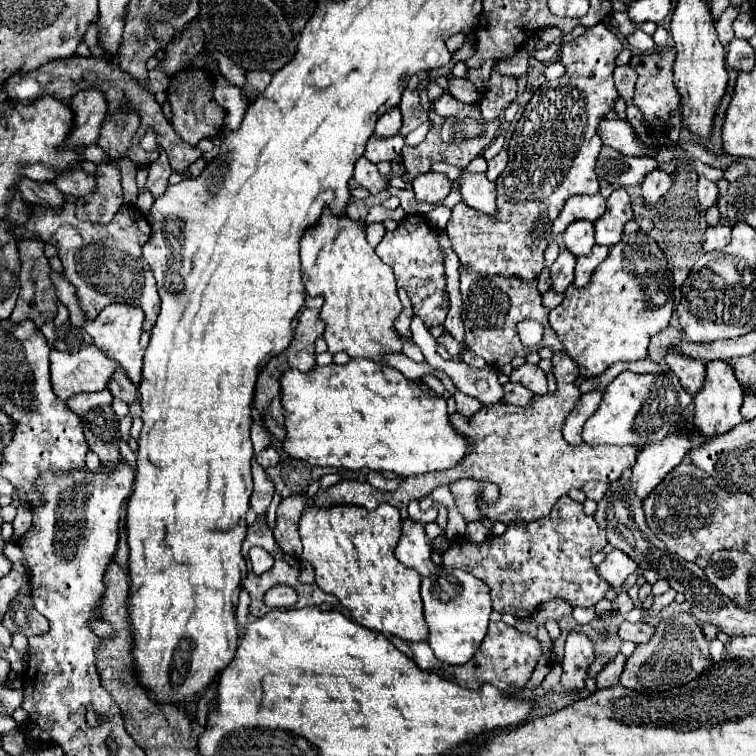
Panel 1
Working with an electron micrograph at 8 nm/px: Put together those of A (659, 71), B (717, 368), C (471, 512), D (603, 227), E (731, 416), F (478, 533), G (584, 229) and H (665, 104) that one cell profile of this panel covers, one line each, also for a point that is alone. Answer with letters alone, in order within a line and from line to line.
A H
B E
C
D
F
G

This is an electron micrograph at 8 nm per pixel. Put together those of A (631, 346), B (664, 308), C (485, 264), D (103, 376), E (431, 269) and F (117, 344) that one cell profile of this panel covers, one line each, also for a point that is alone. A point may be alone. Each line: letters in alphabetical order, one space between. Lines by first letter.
A B
C
D
E
F

